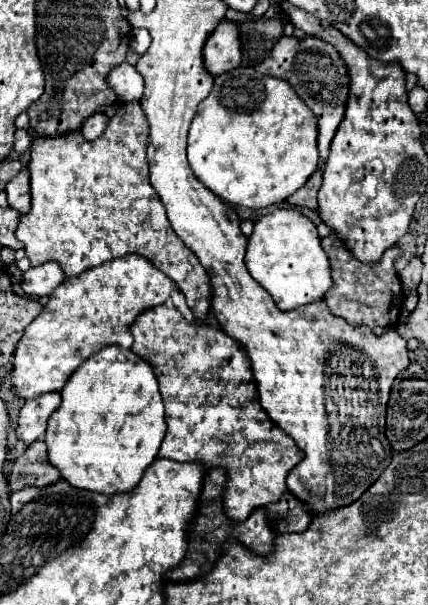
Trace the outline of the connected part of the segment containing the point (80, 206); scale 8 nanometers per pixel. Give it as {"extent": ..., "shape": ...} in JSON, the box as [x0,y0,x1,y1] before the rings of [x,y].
{"extent":[17,101,211,319],"shape":[[[131,101],[121,105],[115,113],[115,135],[101,135],[95,141],[85,141],[81,131],[65,133],[59,137],[37,137],[31,145],[31,211],[21,217],[17,227],[17,237],[25,243],[27,257],[31,265],[43,265],[47,261],[57,261],[65,277],[77,277],[83,271],[97,267],[101,263],[113,261],[117,257],[135,253],[149,259],[159,271],[163,271],[175,285],[183,291],[187,305],[197,319],[205,319],[211,307],[211,279],[203,265],[197,261],[195,253],[185,247],[185,243],[175,235],[165,215],[165,207],[157,197],[157,191],[149,185],[149,165],[147,165],[147,133],[149,123],[139,105]]]}

